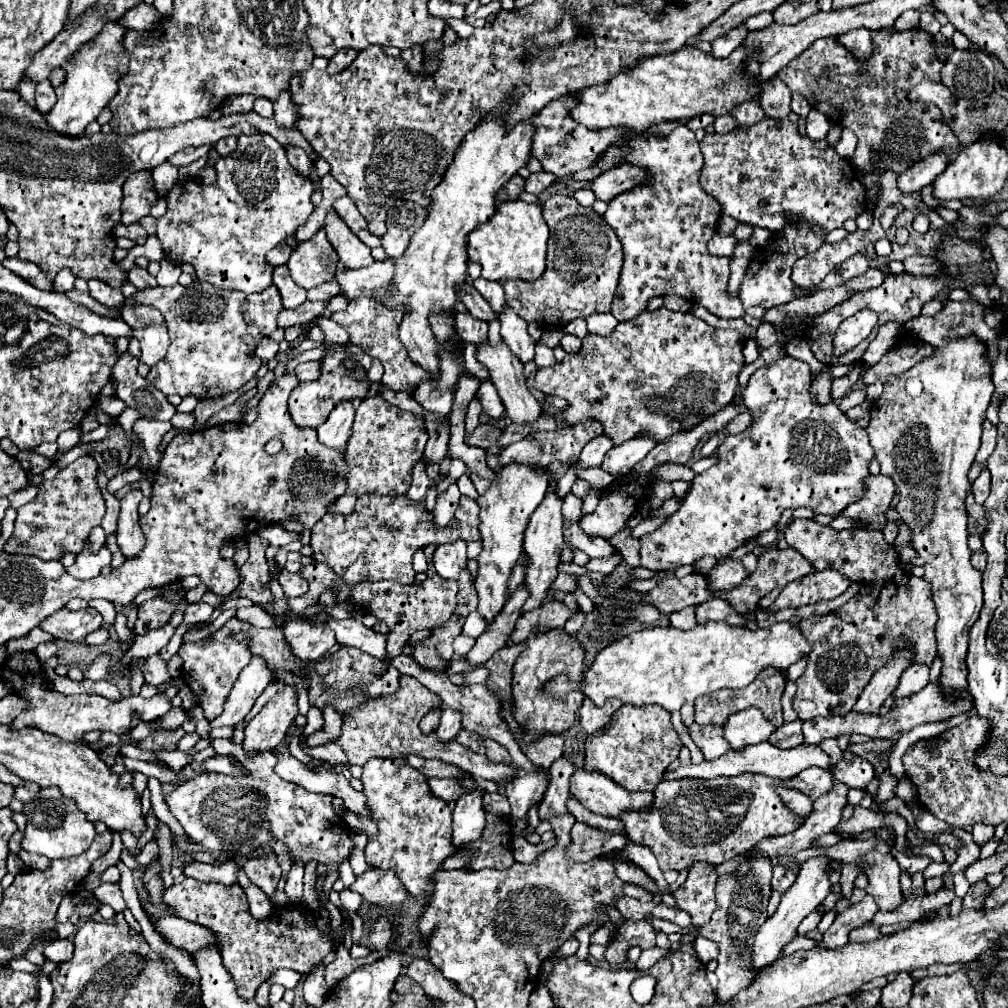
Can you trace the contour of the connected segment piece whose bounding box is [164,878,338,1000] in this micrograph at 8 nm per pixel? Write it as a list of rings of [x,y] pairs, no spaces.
[[[184,878],[180,884],[174,884],[164,890],[164,902],[178,918],[204,924],[220,936],[220,952],[226,970],[230,972],[236,990],[242,998],[252,1000],[256,988],[270,978],[278,968],[290,968],[306,976],[314,964],[318,964],[334,946],[336,932],[332,928],[320,932],[310,920],[310,910],[292,902],[284,908],[278,908],[268,920],[256,920],[248,912],[248,902],[242,886],[222,886],[222,884],[204,884],[194,878]]]

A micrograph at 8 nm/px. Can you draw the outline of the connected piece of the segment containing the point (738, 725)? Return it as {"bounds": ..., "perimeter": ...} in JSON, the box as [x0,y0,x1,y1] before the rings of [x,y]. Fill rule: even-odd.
{"bounds":[724,708,776,748],"perimeter":[[[746,708],[736,712],[724,724],[724,738],[732,744],[732,748],[746,748],[748,744],[768,742],[774,734],[776,726],[762,716],[756,708]]]}

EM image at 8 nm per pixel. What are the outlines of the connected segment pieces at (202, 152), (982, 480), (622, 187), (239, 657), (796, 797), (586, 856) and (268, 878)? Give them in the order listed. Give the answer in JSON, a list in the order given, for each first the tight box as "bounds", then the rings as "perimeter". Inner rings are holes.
[{"bounds":[168,146,210,166],"perimeter":[[[198,146],[198,148],[184,148],[184,150],[180,150],[180,152],[176,152],[176,154],[172,154],[170,158],[168,158],[168,162],[170,164],[174,164],[174,166],[188,166],[188,164],[192,164],[192,162],[196,162],[198,158],[202,158],[202,156],[208,156],[208,152],[210,152],[210,146]]]},{"bounds":[972,470,990,504],"perimeter":[[[982,470],[972,484],[972,494],[976,498],[976,504],[984,504],[984,500],[988,498],[988,492],[990,492],[990,472]]]},{"bounds":[590,166,646,202],"perimeter":[[[620,166],[620,168],[610,168],[608,172],[602,172],[600,176],[596,176],[596,180],[592,180],[590,190],[596,194],[598,200],[610,202],[614,196],[644,184],[646,180],[646,172],[642,168],[634,168],[634,166]]]},{"bounds":[178,616,252,720],"perimeter":[[[232,616],[222,628],[212,632],[208,638],[202,638],[196,642],[186,642],[178,650],[178,654],[182,658],[182,670],[184,670],[182,678],[186,680],[190,690],[196,694],[198,704],[202,706],[204,716],[208,720],[214,720],[216,716],[220,716],[224,700],[226,700],[228,692],[232,690],[232,684],[236,684],[240,672],[252,660],[252,652],[248,652],[248,640],[236,640],[236,634],[246,632],[248,628],[252,628],[250,622],[244,622],[236,616]]]},{"bounds":[780,790,812,814],"perimeter":[[[780,790],[780,796],[784,800],[784,804],[788,808],[792,808],[796,814],[810,814],[812,810],[812,800],[810,796],[802,794],[802,792],[796,792],[796,790]]]},{"bounds":[566,822,626,862],"perimeter":[[[576,822],[572,828],[572,842],[566,846],[568,858],[576,862],[590,862],[596,856],[602,856],[612,850],[622,850],[626,844],[624,836],[610,834],[598,828],[590,828],[582,822]]]},{"bounds":[244,856,280,898],"perimeter":[[[270,856],[250,858],[244,864],[244,872],[250,878],[250,882],[256,884],[268,898],[274,896],[278,880],[280,880],[280,866],[274,858],[270,858]]]}]

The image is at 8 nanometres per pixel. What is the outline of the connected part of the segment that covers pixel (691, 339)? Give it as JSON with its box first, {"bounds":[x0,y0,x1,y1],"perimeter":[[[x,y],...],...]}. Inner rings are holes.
{"bounds":[534,308,746,446],"perimeter":[[[658,308],[656,312],[644,310],[634,320],[618,322],[610,336],[588,334],[576,354],[566,354],[562,362],[550,368],[538,368],[534,384],[540,392],[568,402],[568,408],[560,414],[566,426],[594,418],[604,426],[602,434],[616,446],[642,434],[652,434],[660,442],[674,432],[688,432],[688,428],[702,422],[704,416],[710,418],[712,412],[720,412],[732,402],[738,390],[738,372],[744,366],[744,344],[746,338],[736,330],[714,328],[692,314],[672,312],[668,308]]]}

